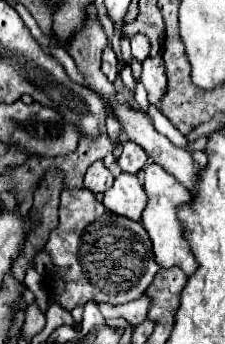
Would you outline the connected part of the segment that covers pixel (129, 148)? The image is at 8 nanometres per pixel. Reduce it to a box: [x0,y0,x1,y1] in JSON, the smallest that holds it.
[118,141,148,175]

